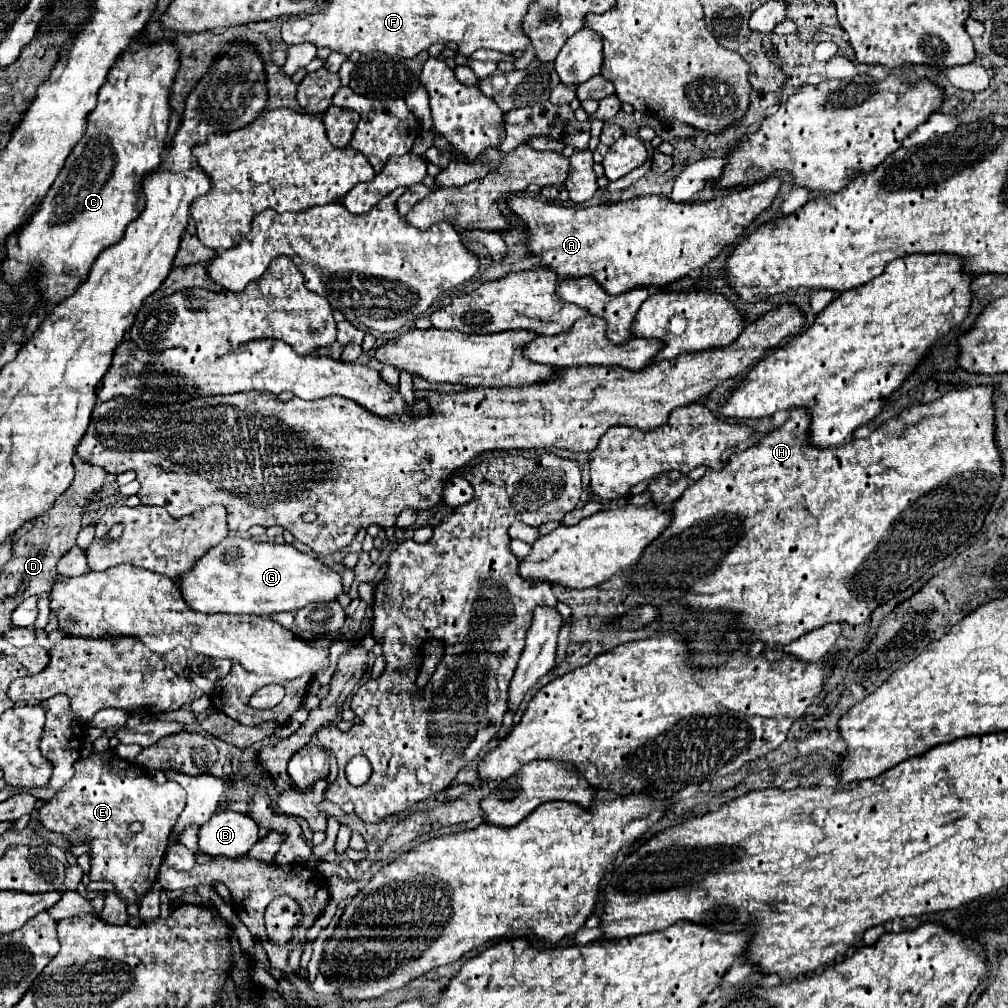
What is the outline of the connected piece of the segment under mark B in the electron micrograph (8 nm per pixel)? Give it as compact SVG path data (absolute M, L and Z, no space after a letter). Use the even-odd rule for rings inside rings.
M219 811L199 829L199 849L207 855L235 859L257 843L257 831L259 827L247 815Z

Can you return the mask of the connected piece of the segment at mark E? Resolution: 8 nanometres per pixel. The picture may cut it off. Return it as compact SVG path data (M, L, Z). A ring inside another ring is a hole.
M109 751L109 753L103 753L103 755L93 753L89 757L81 757L75 763L73 779L67 781L53 795L53 799L49 799L45 803L45 807L41 807L39 819L49 831L65 835L75 845L89 839L91 841L89 879L113 883L117 895L127 905L131 905L131 903L139 905L157 879L163 855L165 855L165 849L167 849L167 837L171 833L171 827L175 825L175 819L181 815L183 807L185 807L185 791L183 791L183 787L179 787L179 783L169 779L165 785L151 785L149 779L147 779L147 773L139 765L129 763L125 759L119 759L113 751ZM133 821L139 821L143 825L141 833L133 833L129 829L129 825Z

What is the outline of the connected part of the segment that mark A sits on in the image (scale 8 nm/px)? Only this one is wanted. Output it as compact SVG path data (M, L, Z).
M771 177L761 183L731 191L729 195L705 201L705 203L675 203L663 195L643 195L621 203L601 203L595 207L563 207L559 203L549 203L535 199L531 195L511 197L509 207L527 223L531 233L529 251L543 259L543 263L553 269L561 279L567 277L593 277L609 295L619 295L633 287L665 287L671 285L695 269L705 267L713 261L723 247L737 241L743 231L767 211L781 189L781 179Z

